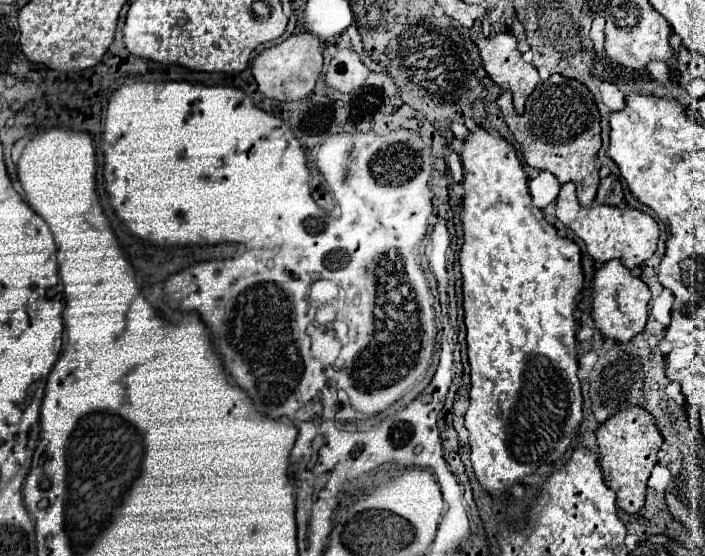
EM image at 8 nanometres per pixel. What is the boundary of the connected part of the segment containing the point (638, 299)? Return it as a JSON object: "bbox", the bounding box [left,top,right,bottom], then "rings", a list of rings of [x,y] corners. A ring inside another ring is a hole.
{"bbox":[592,260,650,342],"rings":[[[620,260],[604,262],[596,270],[592,318],[604,336],[614,338],[618,342],[628,342],[636,334],[640,334],[648,318],[648,300],[650,300],[650,290],[644,284],[644,280],[638,276],[632,276],[632,272]]]}

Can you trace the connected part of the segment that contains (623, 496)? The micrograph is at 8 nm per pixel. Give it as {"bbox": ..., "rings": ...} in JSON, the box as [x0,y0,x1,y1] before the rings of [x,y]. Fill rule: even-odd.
{"bbox":[596,406,662,512],"rings":[[[628,406],[596,428],[596,440],[600,448],[600,466],[606,486],[616,492],[616,502],[624,512],[638,512],[644,506],[646,482],[650,478],[652,466],[656,464],[656,454],[662,444],[662,434],[656,426],[654,416],[640,406]]]}

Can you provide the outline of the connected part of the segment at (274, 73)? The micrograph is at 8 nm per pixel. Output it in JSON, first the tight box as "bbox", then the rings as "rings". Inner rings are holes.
{"bbox":[252,32,324,102],"rings":[[[308,32],[294,34],[286,38],[284,42],[262,50],[252,62],[252,74],[256,78],[258,90],[264,96],[276,98],[280,102],[306,98],[312,92],[316,78],[322,72],[322,50],[324,50],[322,42],[314,34],[308,34]]]}

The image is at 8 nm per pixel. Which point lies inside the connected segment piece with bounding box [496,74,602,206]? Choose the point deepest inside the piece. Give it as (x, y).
(559, 131)

